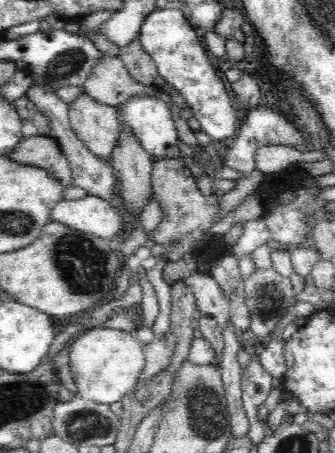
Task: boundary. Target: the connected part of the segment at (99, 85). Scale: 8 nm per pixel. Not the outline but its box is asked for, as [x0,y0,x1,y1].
[84,56,170,107]

